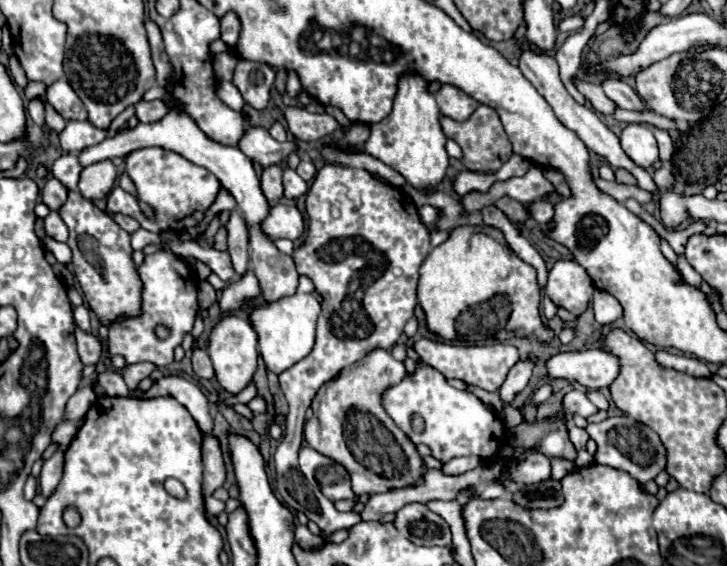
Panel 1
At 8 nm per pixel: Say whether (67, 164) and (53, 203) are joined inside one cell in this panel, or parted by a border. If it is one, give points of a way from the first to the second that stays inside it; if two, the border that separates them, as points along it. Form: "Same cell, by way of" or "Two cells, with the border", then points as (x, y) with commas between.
Two cells, with the border (51, 176), (54, 176), (56, 179), (58, 179), (58, 181), (61, 181), (69, 190)

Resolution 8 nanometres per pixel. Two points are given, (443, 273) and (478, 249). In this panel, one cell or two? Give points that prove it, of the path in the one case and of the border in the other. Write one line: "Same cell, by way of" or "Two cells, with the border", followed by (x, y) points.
Same cell, by way of (463, 267)

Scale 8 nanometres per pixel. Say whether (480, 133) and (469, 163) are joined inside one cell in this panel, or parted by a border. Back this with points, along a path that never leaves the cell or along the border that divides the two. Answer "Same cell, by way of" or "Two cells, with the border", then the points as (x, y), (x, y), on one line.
Same cell, by way of (483, 145)

